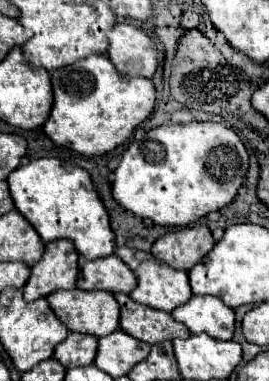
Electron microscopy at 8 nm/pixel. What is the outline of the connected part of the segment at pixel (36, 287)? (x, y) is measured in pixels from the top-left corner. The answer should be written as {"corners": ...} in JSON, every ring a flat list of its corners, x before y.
{"corners":[[70,239,50,241,46,245,46,253,42,255,42,259,32,267,32,275,24,285,24,297,26,301,34,301,40,297,48,297,58,289,74,289,76,279,78,279,78,251,74,249,74,243]]}

